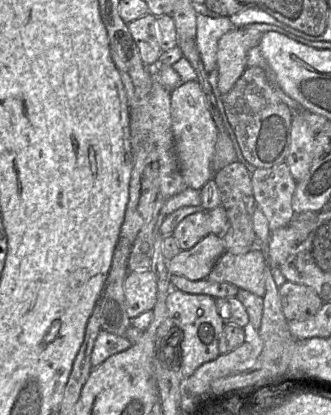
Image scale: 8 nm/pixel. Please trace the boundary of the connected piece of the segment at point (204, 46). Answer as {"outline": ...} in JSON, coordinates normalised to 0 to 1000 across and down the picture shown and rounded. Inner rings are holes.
{"outline":[[[592,39],[592,108],[622,173],[656,171],[656,116],[665,92],[716,67],[689,41]]]}

